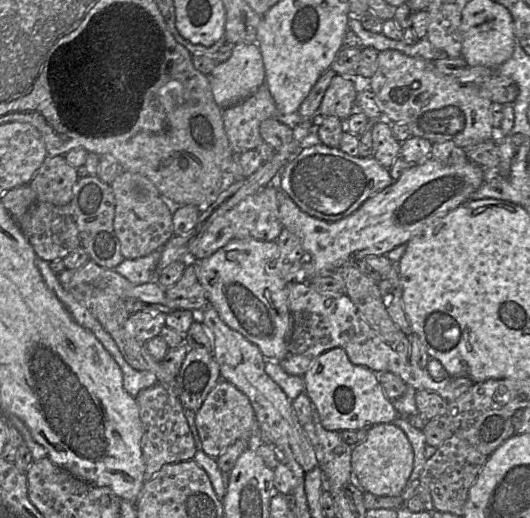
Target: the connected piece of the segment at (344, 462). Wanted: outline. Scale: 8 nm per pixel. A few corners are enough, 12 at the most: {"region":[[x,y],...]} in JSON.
{"region":[[314,409],[316,457],[334,497],[353,478],[353,446]]}

